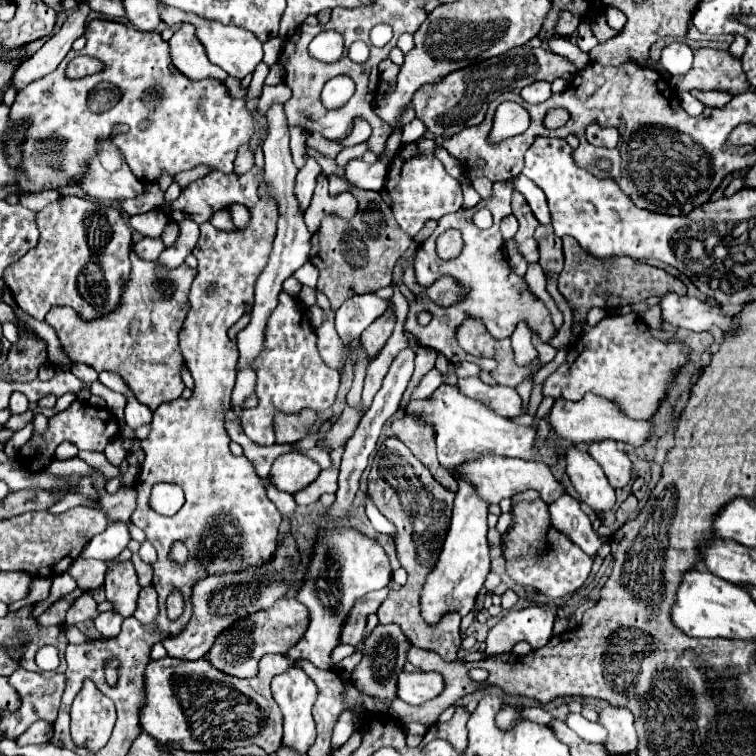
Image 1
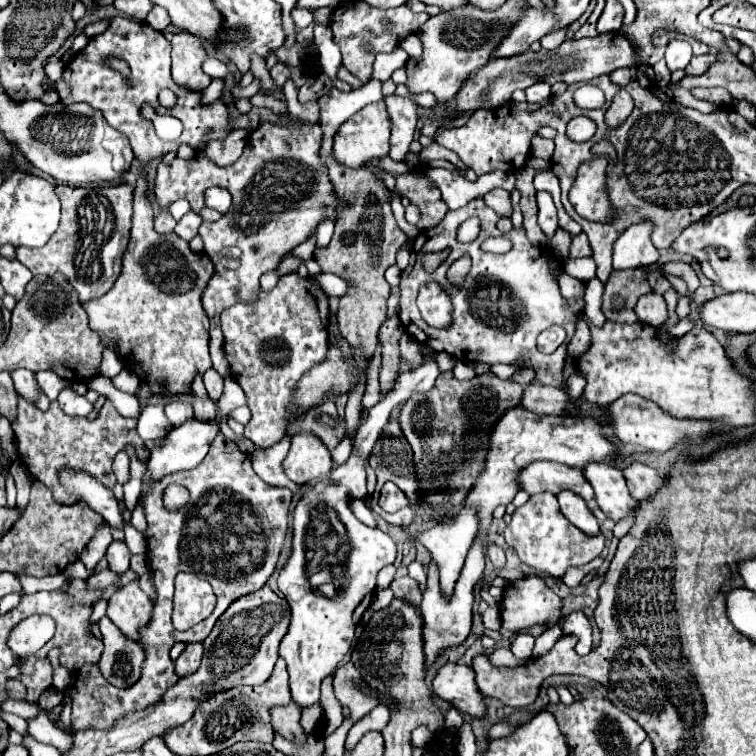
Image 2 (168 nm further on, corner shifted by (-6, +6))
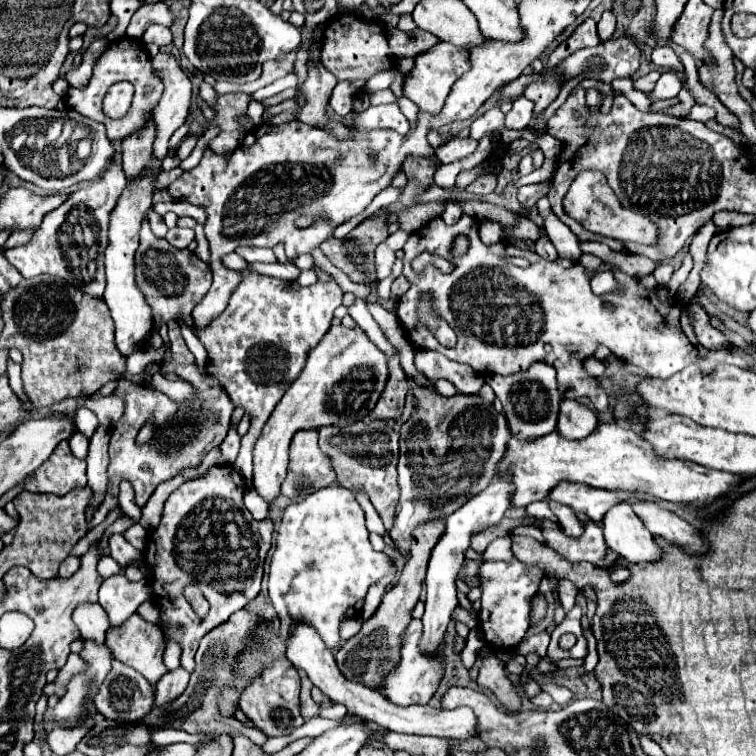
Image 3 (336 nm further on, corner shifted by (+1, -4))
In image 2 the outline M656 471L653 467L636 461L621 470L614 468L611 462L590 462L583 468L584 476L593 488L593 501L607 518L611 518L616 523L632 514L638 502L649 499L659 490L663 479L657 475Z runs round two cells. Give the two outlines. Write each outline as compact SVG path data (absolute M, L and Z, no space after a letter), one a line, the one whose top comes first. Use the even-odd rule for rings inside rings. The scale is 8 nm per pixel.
M632 462L621 471L626 479L630 495L637 502L649 499L663 484L663 479L657 475L657 470L642 462Z
M590 462L583 473L593 488L593 501L607 518L617 523L636 510L638 502L630 495L622 471L611 462Z

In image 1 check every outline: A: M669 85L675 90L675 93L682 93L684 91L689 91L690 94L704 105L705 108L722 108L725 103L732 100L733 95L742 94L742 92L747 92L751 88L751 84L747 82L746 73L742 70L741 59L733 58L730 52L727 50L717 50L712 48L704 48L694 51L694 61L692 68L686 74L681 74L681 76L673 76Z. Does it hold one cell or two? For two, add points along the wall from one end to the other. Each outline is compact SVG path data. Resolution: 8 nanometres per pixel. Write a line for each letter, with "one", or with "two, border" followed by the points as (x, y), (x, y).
A: two, border (688, 90), (692, 88), (716, 89), (722, 92), (729, 92), (732, 95)

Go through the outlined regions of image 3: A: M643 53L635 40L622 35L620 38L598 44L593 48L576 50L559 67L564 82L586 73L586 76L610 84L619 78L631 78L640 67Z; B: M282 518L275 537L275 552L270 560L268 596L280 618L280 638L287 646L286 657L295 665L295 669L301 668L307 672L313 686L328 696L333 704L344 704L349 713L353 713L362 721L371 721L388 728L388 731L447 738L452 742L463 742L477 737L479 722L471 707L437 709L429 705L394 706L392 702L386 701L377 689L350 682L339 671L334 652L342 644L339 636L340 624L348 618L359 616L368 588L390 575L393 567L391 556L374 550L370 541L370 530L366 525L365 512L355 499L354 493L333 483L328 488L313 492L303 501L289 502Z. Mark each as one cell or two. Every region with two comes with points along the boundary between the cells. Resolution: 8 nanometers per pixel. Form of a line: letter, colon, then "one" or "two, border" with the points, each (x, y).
A: one
B: two, border (285, 643), (293, 625), (297, 621), (302, 620), (306, 621), (315, 630), (333, 653)

